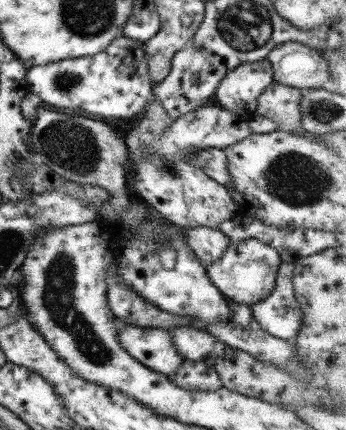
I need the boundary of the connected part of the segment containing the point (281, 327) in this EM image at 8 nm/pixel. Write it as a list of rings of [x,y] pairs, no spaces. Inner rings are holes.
[[[280,261],[278,273],[274,280],[274,287],[271,289],[271,292],[263,300],[254,302],[249,306],[254,327],[264,330],[281,340],[292,339],[296,335],[297,329],[301,324],[300,320],[302,314],[292,289],[291,277],[293,267],[293,261]]]

